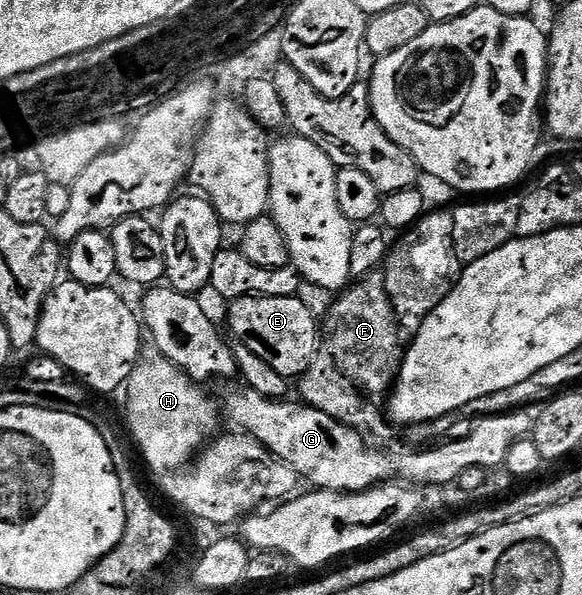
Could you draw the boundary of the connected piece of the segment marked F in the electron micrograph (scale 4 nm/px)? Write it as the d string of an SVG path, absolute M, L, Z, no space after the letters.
M368 275L338 294L325 321L325 349L332 359L342 365L344 373L372 398L390 394L399 368L403 366L404 346L399 346L399 323L387 294L382 276Z

